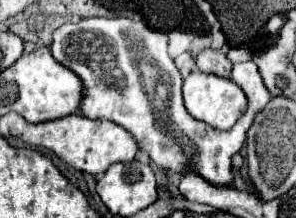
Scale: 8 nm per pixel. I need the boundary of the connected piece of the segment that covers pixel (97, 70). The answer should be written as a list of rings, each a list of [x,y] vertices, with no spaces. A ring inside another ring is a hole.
[[[87,17],[77,23],[63,23],[59,29],[53,33],[53,43],[51,43],[51,55],[71,69],[83,83],[83,103],[79,103],[79,113],[85,117],[103,117],[109,119],[121,127],[125,127],[139,143],[139,147],[151,157],[151,161],[165,171],[175,171],[175,173],[197,173],[215,187],[229,187],[233,183],[233,165],[231,157],[241,151],[245,143],[245,135],[255,119],[255,115],[267,105],[271,99],[271,93],[263,85],[263,79],[257,71],[257,65],[253,61],[245,63],[235,63],[231,79],[237,79],[239,87],[245,87],[245,95],[249,99],[249,109],[247,113],[235,123],[231,131],[219,131],[213,127],[207,127],[207,123],[197,121],[191,117],[183,105],[181,99],[181,77],[179,73],[171,73],[165,67],[165,59],[161,53],[165,51],[167,45],[167,33],[163,31],[153,31],[147,27],[143,21],[135,21],[129,17]],[[147,37],[157,37],[157,53],[155,53],[155,43],[151,43],[151,49],[147,49]],[[137,41],[133,51],[129,45]],[[137,49],[147,49],[147,53],[153,57],[155,65],[163,71],[169,73],[169,97],[165,101],[165,109],[153,109],[149,95],[145,97],[129,97],[129,71],[127,71],[127,61],[123,67],[123,55],[127,57],[137,57]]]

